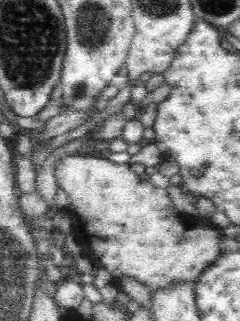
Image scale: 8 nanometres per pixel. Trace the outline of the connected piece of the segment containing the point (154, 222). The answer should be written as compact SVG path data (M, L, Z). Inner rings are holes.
M86 154L86 155L69 155L62 158L58 163L55 163L54 177L59 189L70 197L72 202L68 209L68 212L72 215L72 232L75 234L75 238L87 248L87 256L96 262L97 265L105 266L110 270L113 276L131 276L140 281L142 285L146 285L148 289L154 291L155 289L165 288L173 283L179 284L180 282L192 283L198 278L198 274L204 270L205 265L210 264L212 260L216 260L216 256L220 256L222 253L222 247L220 247L220 235L215 230L214 225L202 224L200 219L196 219L193 216L187 215L174 208L168 192L162 188L155 188L150 181L141 182L139 176L134 174L130 170L127 164L114 164L110 162L101 154Z

